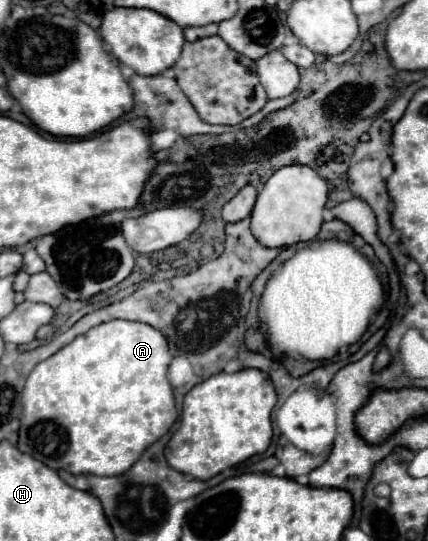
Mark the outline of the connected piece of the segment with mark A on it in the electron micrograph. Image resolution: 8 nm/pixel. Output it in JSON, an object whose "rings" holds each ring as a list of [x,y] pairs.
{"rings":[[[115,319],[115,321],[101,323],[101,325],[93,327],[93,329],[89,329],[87,333],[75,337],[69,345],[59,349],[55,355],[51,355],[49,359],[41,361],[31,371],[31,375],[27,377],[27,383],[25,383],[25,389],[23,389],[23,413],[21,413],[21,429],[19,429],[19,445],[17,445],[19,451],[29,453],[31,457],[43,461],[51,469],[65,469],[65,471],[69,471],[73,475],[105,475],[105,477],[111,477],[111,475],[125,473],[141,457],[141,453],[149,445],[153,445],[159,437],[163,437],[171,429],[171,425],[177,419],[173,389],[171,389],[171,385],[167,381],[169,363],[171,363],[171,353],[169,353],[165,337],[157,329],[147,325],[147,323]]]}

